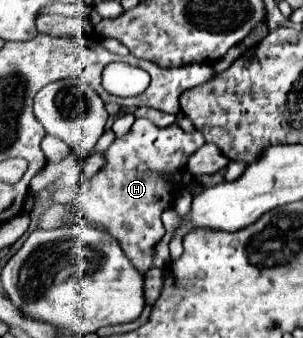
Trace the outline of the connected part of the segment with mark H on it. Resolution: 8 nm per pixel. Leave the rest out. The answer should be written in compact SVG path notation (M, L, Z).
M135 120L131 132L123 138L115 138L107 148L107 166L79 190L75 204L81 208L87 222L105 226L105 230L121 242L127 258L143 274L153 266L155 244L165 236L161 212L171 208L181 192L175 184L165 182L163 176L183 170L191 152L203 144L203 132L199 130L183 132L177 124L157 128L149 120Z

